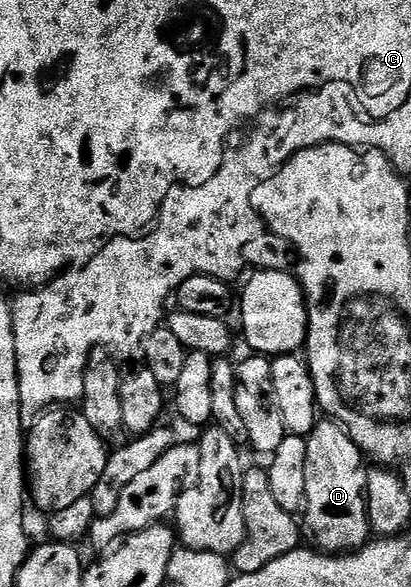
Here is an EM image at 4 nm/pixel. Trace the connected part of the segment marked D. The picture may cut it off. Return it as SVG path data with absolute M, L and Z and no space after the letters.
M318 418L305 440L307 445L307 489L303 531L313 538L312 546L326 553L348 553L370 542L369 518L365 508L366 472L361 472L363 453L351 441L345 428L336 419Z

